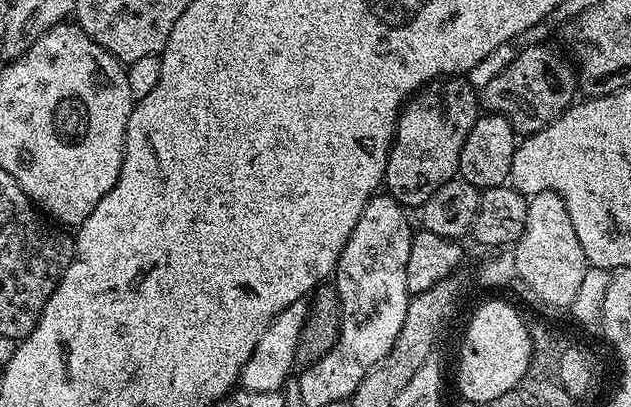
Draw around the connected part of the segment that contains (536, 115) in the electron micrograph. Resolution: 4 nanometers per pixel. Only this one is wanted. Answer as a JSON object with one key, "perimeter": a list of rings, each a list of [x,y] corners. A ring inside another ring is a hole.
{"perimeter":[[[528,44],[529,47],[521,50],[481,89],[482,106],[488,112],[507,117],[514,133],[521,137],[538,133],[556,117],[560,117],[574,104],[579,93],[576,68],[568,60],[565,62],[563,58],[557,57],[554,49],[545,44]]]}

